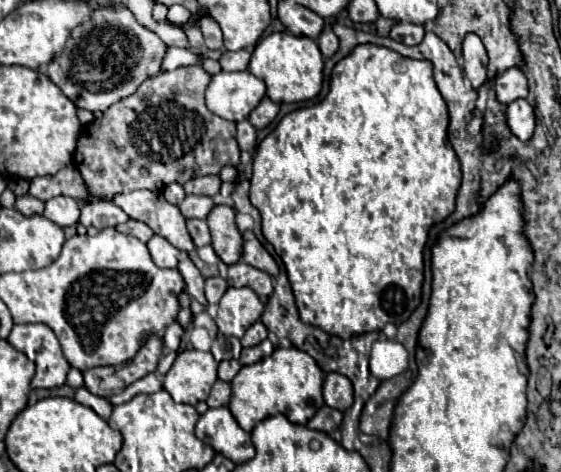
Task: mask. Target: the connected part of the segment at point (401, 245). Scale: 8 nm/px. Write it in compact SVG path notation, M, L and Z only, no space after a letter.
M358 44L348 56L344 56L334 66L330 74L330 88L328 94L322 98L322 102L286 114L280 120L280 124L258 144L258 150L254 154L254 172L250 178L250 202L260 210L264 238L274 246L276 254L282 258L288 270L296 306L304 322L322 326L328 334L350 338L352 334L360 334L366 330L370 332L382 330L388 322L402 324L418 308L420 288L424 278L422 250L428 240L428 230L434 222L442 222L454 210L454 202L462 178L460 162L456 158L454 148L448 142L446 130L448 130L448 106L436 88L430 60L406 58L390 48L376 46L376 44Z

